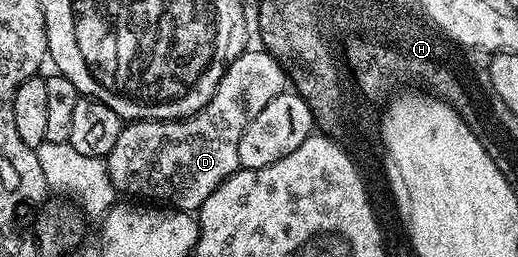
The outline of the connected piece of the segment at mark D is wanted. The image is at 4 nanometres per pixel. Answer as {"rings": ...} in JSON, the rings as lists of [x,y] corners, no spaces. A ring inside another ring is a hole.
{"rings":[[[263,49],[256,51],[244,51],[240,56],[233,58],[225,67],[222,77],[218,81],[218,89],[214,89],[214,95],[210,97],[210,101],[201,111],[195,111],[194,114],[186,116],[184,119],[137,119],[135,121],[125,122],[122,133],[118,133],[118,141],[114,144],[114,149],[110,149],[110,153],[106,156],[108,164],[108,176],[112,182],[113,188],[117,192],[123,193],[125,196],[136,197],[132,195],[141,195],[141,200],[155,201],[160,205],[171,205],[177,211],[195,212],[206,201],[206,197],[210,197],[210,193],[214,193],[214,189],[218,189],[218,185],[222,185],[222,181],[229,179],[236,171],[240,170],[240,162],[238,161],[238,141],[242,141],[242,133],[246,130],[246,125],[250,125],[250,121],[254,121],[254,117],[258,117],[258,113],[262,113],[262,109],[266,109],[266,105],[270,105],[270,101],[274,101],[274,97],[278,97],[286,89],[286,78],[283,68],[280,67],[278,61],[274,57],[268,55]]]}

